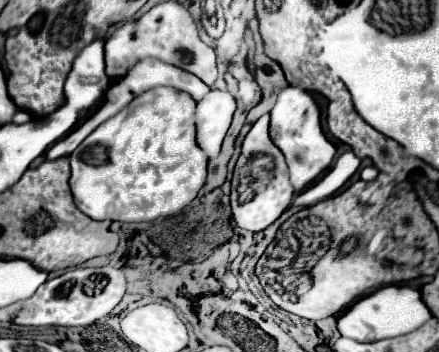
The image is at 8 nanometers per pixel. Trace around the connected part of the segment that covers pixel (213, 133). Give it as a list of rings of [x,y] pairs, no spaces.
[[[220,91],[222,95],[206,95],[204,101],[198,101],[196,107],[196,129],[198,129],[198,145],[206,151],[206,155],[218,157],[226,131],[232,123],[232,115],[236,111],[236,101],[228,91]]]

